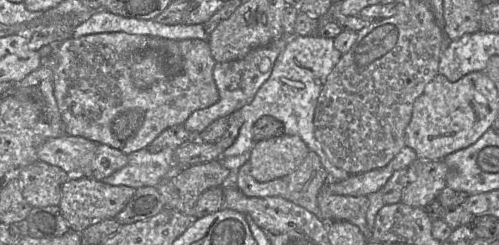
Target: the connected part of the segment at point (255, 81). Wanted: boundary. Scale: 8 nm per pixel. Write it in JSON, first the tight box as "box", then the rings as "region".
{"box":[183,37,287,135],"region":[[[287,37],[272,42],[263,47],[251,50],[245,57],[229,62],[216,62],[213,68],[213,78],[219,92],[219,100],[210,107],[194,111],[183,126],[192,133],[198,135],[212,122],[220,117],[229,117],[233,112],[249,105],[259,88],[270,77],[275,61],[285,49]]]}

